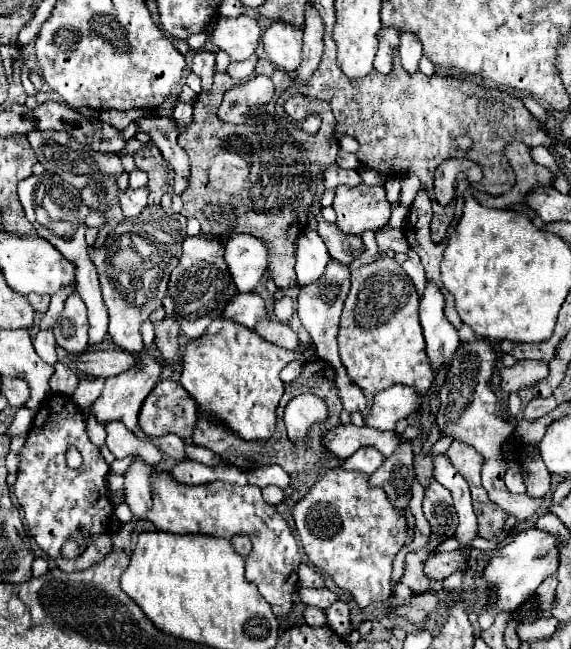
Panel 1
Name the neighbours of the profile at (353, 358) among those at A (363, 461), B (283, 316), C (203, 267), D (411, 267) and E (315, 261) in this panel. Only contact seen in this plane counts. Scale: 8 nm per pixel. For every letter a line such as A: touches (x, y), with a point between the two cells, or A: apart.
A: apart
B: apart
C: apart
D: touches (411, 281)
E: apart

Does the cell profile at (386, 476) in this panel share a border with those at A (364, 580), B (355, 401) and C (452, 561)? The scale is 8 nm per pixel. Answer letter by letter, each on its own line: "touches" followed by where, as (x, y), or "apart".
A: touches (389, 501)
B: apart
C: apart

